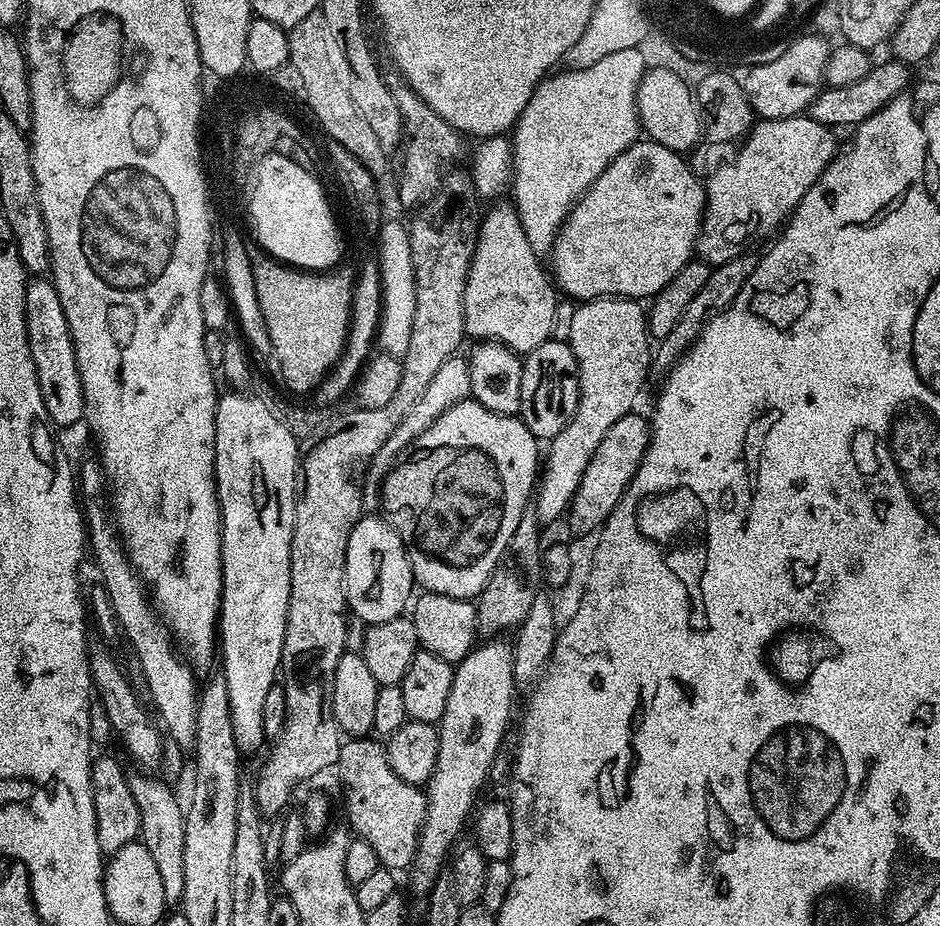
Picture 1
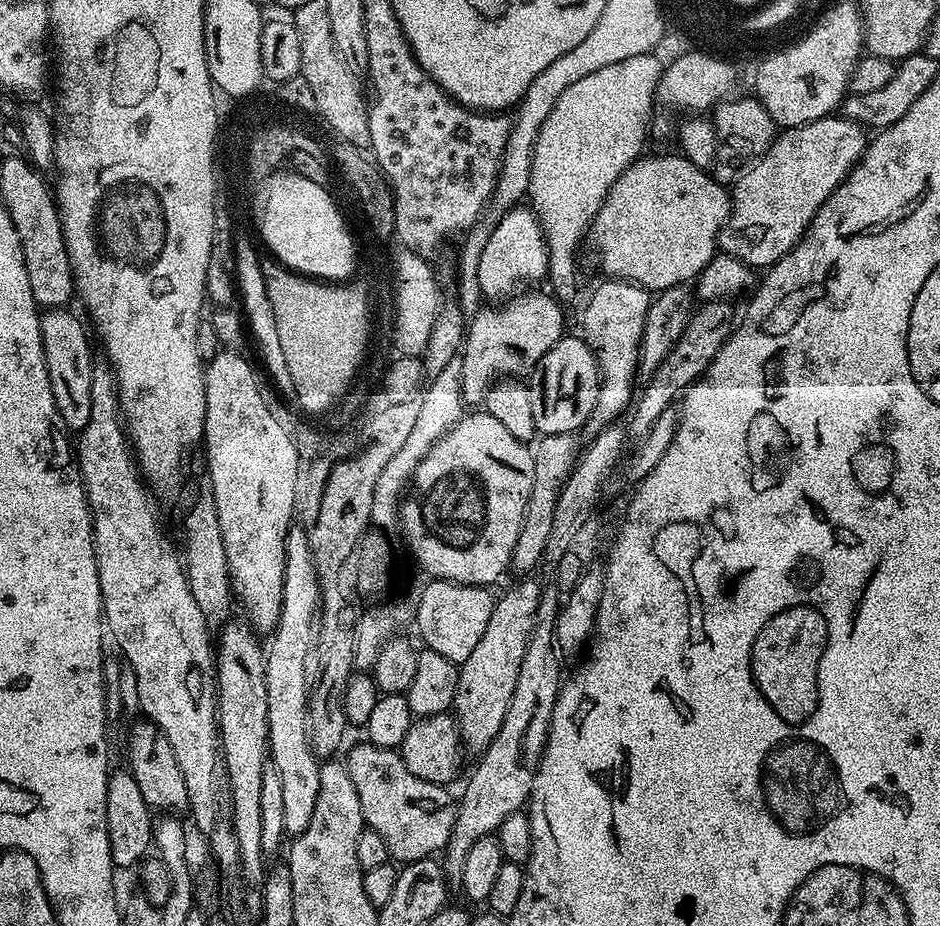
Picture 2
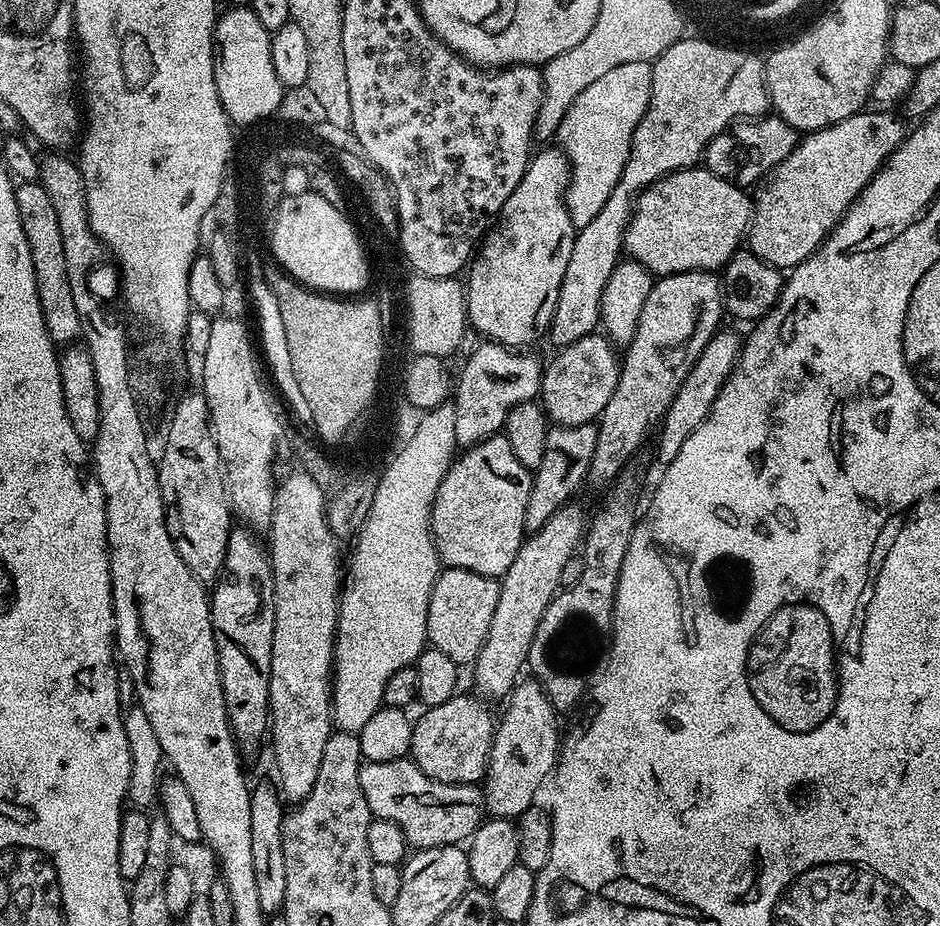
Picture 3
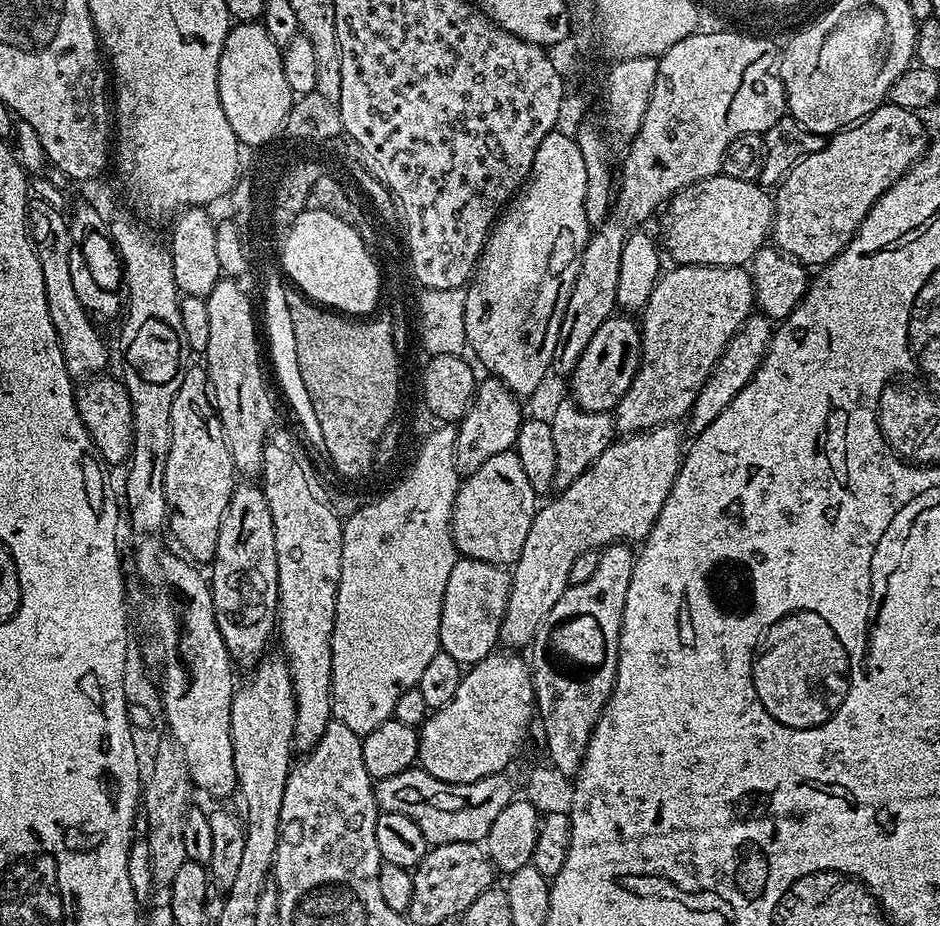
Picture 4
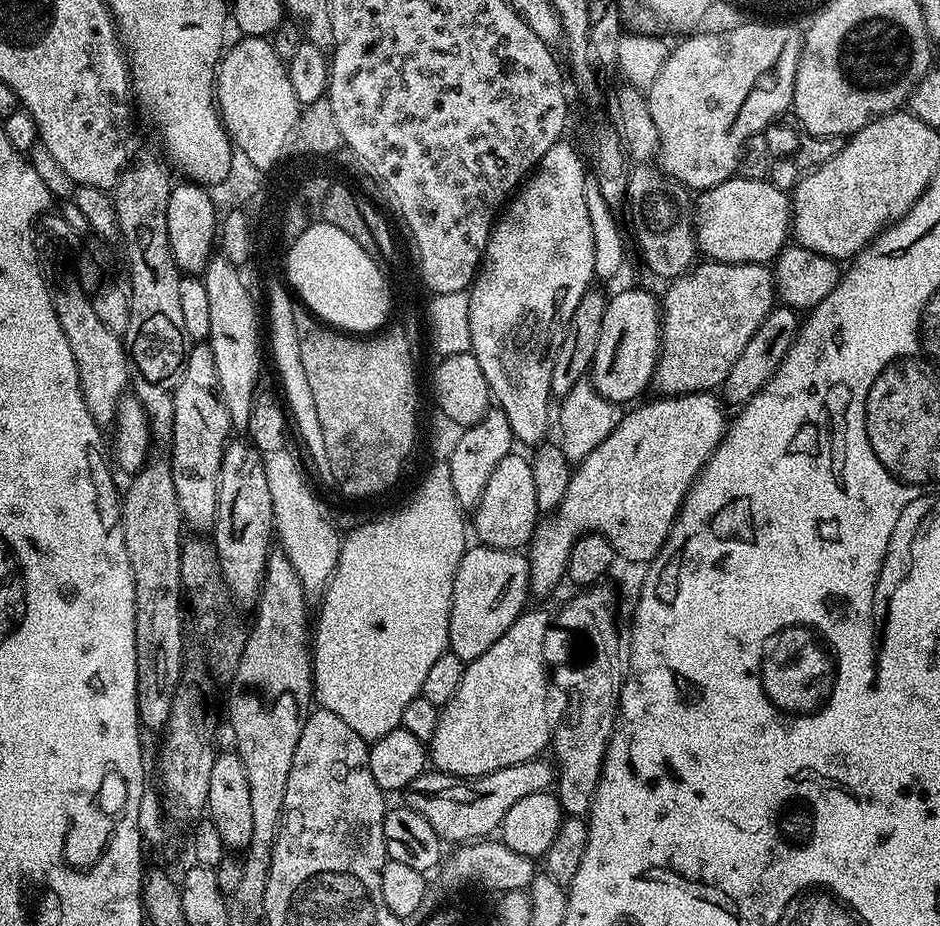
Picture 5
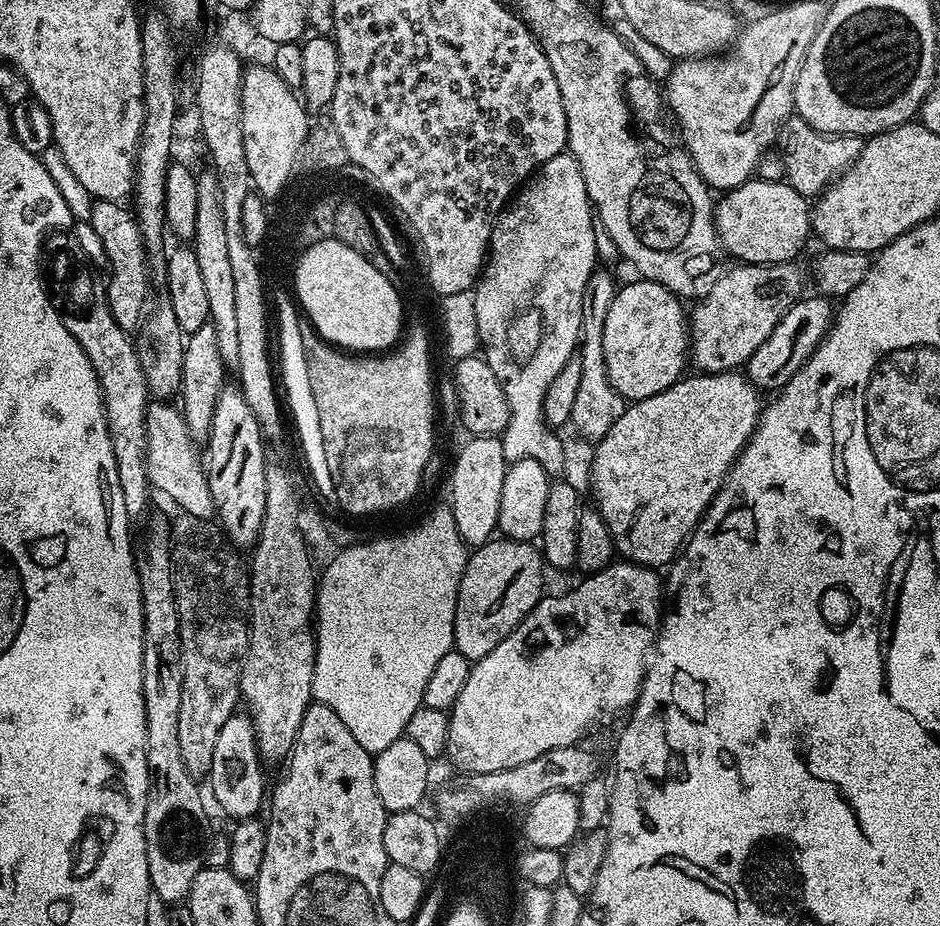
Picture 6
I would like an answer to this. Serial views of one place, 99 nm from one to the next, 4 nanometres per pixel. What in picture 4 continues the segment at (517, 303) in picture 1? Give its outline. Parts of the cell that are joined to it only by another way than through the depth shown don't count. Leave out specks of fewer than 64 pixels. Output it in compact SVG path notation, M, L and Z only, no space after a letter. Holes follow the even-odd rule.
M481 379L477 383L476 393L472 395L470 406L464 417L458 421L454 458L461 477L469 476L471 472L478 470L478 466L482 466L486 458L494 458L494 454L509 451L518 438L522 419L521 401L501 380L487 379Z

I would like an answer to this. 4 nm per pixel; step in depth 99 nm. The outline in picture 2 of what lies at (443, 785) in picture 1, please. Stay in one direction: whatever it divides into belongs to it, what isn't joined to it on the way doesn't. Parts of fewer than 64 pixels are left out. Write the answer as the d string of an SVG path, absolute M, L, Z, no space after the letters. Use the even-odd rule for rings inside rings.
M520 578L516 585L497 599L492 606L490 623L478 646L470 653L470 658L459 665L458 694L452 708L456 724L460 728L460 739L463 747L473 754L485 752L494 742L502 722L506 718L506 706L510 706L511 694L518 679L518 670L522 656L530 642L532 627L536 624L541 582L536 578Z

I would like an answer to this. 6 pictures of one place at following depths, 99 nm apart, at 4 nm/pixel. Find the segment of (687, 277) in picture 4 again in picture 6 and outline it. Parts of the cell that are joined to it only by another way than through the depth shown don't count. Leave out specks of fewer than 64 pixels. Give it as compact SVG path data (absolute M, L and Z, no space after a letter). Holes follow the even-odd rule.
M743 262L737 263L737 268L732 268L725 271L714 282L712 289L706 293L706 295L699 297L695 301L696 309L691 309L690 319L687 321L686 327L688 329L688 338L690 341L690 364L692 364L697 373L707 374L710 372L731 372L739 369L741 366L747 365L748 359L754 354L754 350L758 350L758 346L762 346L762 342L766 342L766 338L770 338L770 334L774 330L774 326L778 326L778 322L784 317L790 310L790 306L794 306L797 300L801 299L805 295L806 289L804 289L804 280L806 284L806 276L800 273L799 263L789 262L787 264L746 264Z

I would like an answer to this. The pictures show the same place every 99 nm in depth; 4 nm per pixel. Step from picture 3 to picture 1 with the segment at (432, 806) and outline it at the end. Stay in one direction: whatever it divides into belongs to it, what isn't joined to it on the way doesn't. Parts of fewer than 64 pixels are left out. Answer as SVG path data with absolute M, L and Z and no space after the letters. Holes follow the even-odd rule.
M376 738L345 739L338 750L335 771L340 772L340 780L344 783L347 827L359 839L370 842L383 867L411 869L420 831L428 813L425 789L394 774L385 745Z

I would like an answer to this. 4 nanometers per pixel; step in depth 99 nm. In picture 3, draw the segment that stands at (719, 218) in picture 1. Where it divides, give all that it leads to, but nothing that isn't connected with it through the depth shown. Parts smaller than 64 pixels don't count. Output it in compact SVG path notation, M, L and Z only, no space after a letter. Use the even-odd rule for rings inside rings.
M861 110L856 112L850 118L846 118L842 122L837 124L831 124L825 128L819 128L817 132L809 132L797 143L794 150L790 150L790 154L786 154L786 158L782 158L782 162L778 162L778 166L774 166L765 175L764 179L760 181L758 187L754 192L754 219L748 226L746 233L746 248L747 251L753 252L759 260L765 260L770 266L779 268L781 270L791 270L799 266L803 260L810 258L810 254L814 254L817 248L820 247L820 243L828 237L828 233L844 219L844 215L848 212L848 207L860 197L860 192L866 187L870 181L874 178L874 174L878 171L886 161L892 151L895 150L901 142L904 141L906 135L906 127L896 116L891 116L891 111L888 110L876 110L880 112L867 112L867 110Z

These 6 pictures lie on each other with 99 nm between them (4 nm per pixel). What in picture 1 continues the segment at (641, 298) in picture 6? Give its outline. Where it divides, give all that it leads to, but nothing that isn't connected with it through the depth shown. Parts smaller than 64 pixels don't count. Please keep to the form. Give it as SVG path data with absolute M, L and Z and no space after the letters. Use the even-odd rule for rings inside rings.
M547 340L527 353L522 363L522 398L518 415L537 441L550 441L568 425L570 418L574 418L574 410L578 410L580 375L572 347L563 340Z

